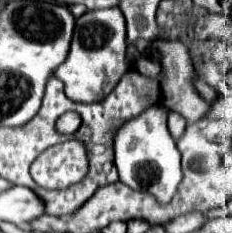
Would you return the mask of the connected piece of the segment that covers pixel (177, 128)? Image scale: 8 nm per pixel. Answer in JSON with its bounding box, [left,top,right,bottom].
[167,111,185,139]

